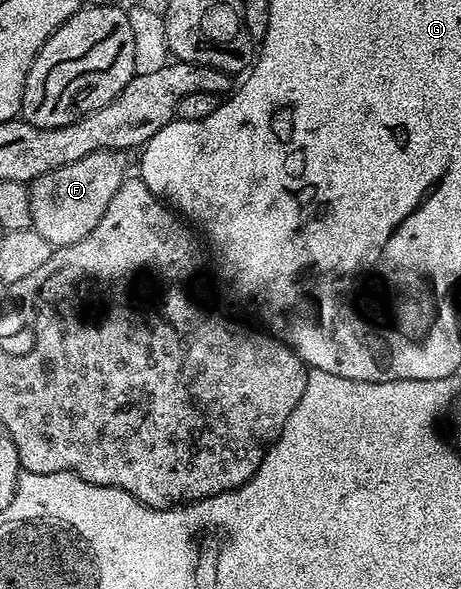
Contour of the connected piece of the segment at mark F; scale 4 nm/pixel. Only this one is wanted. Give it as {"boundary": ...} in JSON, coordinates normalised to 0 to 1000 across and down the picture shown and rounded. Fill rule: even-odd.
{"boundary":[[[210,256],[156,280],[78,301],[65,319],[65,377],[69,389],[108,413],[111,421],[145,419],[200,396],[234,355],[234,341],[260,321],[269,292],[254,261]]]}

